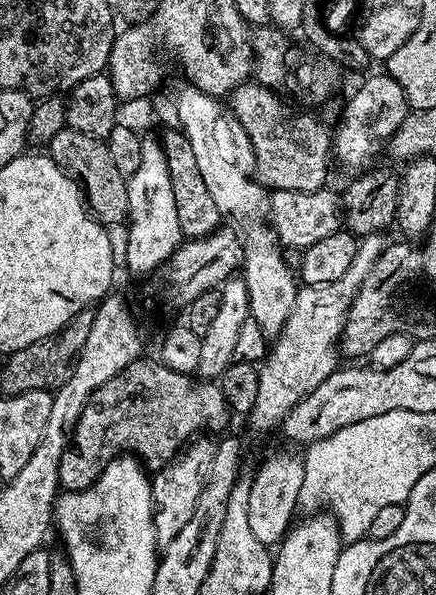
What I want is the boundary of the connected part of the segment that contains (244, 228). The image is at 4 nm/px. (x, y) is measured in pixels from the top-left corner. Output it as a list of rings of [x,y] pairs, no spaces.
[[[191,84],[185,87],[181,94],[175,95],[178,118],[181,120],[180,130],[186,140],[190,140],[198,172],[202,172],[206,189],[210,191],[214,204],[218,204],[218,212],[221,216],[232,214],[233,220],[240,222],[238,230],[242,235],[244,248],[242,277],[250,296],[250,317],[256,321],[258,328],[262,328],[269,340],[275,339],[286,324],[290,308],[294,308],[298,278],[293,270],[286,268],[284,252],[276,231],[266,221],[270,198],[265,187],[253,177],[256,173],[256,161],[250,136],[221,99],[211,98]]]

